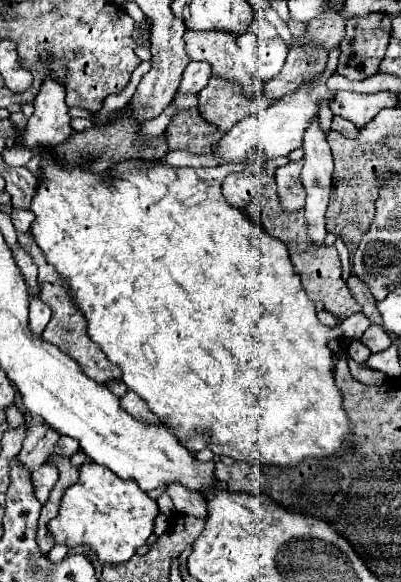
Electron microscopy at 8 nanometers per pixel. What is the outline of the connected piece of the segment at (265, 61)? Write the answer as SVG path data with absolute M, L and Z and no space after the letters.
M283 40L265 42L261 46L259 56L257 56L257 70L255 72L257 72L259 80L263 80L263 82L273 80L281 72L285 58L287 58L287 52L289 52L289 48Z

